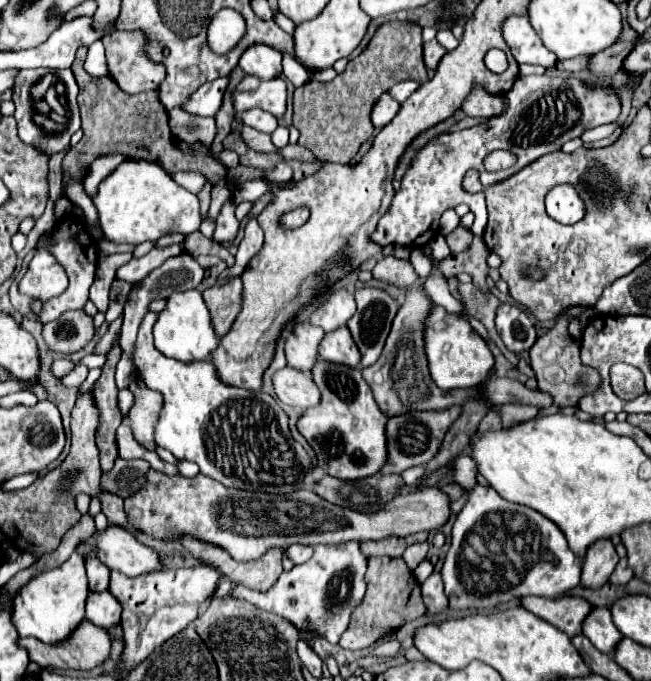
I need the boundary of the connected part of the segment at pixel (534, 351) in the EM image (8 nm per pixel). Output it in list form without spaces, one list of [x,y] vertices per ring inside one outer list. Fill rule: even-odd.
[[[572,316],[558,318],[556,326],[548,334],[540,336],[536,340],[536,344],[530,348],[530,366],[536,372],[538,388],[542,392],[548,392],[554,398],[554,404],[560,406],[560,408],[578,406],[578,400],[582,396],[594,394],[602,384],[602,376],[598,374],[598,370],[594,372],[592,366],[586,366],[580,360],[580,346],[568,334],[568,324],[571,320]]]

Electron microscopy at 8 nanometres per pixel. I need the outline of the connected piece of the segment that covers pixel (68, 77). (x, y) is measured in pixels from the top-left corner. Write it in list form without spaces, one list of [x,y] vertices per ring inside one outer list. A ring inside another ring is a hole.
[[[34,68],[34,70],[20,70],[16,82],[14,82],[14,104],[16,104],[16,122],[18,122],[18,136],[22,142],[36,146],[38,150],[46,152],[46,154],[56,154],[64,148],[68,148],[70,144],[70,136],[80,128],[80,114],[78,114],[78,104],[76,104],[76,96],[78,96],[78,84],[74,80],[72,70],[64,68],[64,70],[52,70],[52,68]],[[46,74],[54,76],[52,86],[48,88],[46,96],[44,96],[44,108],[42,114],[46,114],[46,120],[42,122],[42,128],[34,122],[34,100],[32,100],[32,86],[44,78]]]

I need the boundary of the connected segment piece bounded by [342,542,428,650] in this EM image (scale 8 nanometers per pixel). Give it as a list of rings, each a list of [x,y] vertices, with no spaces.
[[[428,542],[408,546],[402,556],[404,560],[386,558],[386,556],[368,556],[368,570],[364,574],[366,594],[364,594],[364,600],[358,604],[358,608],[354,608],[348,630],[342,634],[342,648],[348,648],[348,650],[368,648],[376,642],[382,630],[396,630],[402,624],[424,616],[426,608],[422,604],[420,584],[416,582],[410,570],[416,570],[416,566],[422,560],[426,560],[426,554],[428,554]]]

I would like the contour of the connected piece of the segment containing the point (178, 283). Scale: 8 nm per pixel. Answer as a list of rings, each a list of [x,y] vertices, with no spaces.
[[[180,254],[180,256],[174,256],[170,260],[166,260],[160,268],[152,270],[144,280],[140,280],[136,284],[136,288],[130,292],[128,300],[126,300],[126,306],[124,306],[124,324],[122,324],[122,332],[120,332],[120,348],[122,348],[122,358],[118,362],[118,368],[116,368],[116,386],[118,390],[124,390],[128,388],[130,380],[136,378],[136,372],[134,372],[134,364],[132,364],[132,358],[130,358],[130,350],[134,350],[134,344],[136,344],[136,334],[138,334],[138,326],[142,322],[142,318],[150,312],[148,310],[148,304],[156,298],[162,298],[162,290],[170,290],[172,292],[184,292],[184,290],[192,290],[196,288],[200,282],[202,282],[202,276],[204,276],[204,270],[200,268],[200,264],[188,254]]]

